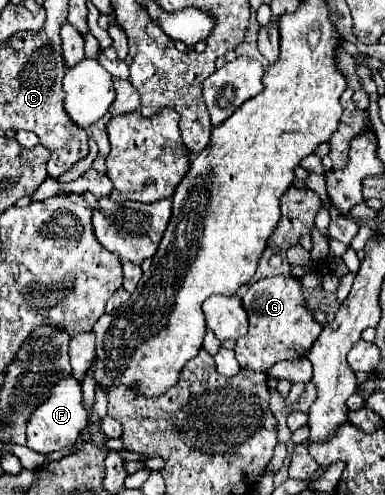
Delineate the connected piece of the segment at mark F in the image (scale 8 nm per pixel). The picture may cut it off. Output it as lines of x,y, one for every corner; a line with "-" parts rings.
64,375
48,393
48,399
36,407
36,411
30,415
26,425
28,435
28,447
38,453
52,453
56,449
64,449
66,445
72,445
80,431
88,425
88,409
84,405
82,397
82,383
74,379
72,375

